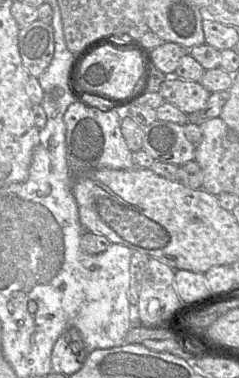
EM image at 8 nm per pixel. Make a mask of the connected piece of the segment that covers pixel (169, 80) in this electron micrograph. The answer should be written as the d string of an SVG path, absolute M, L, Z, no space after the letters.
M177 76L167 77L159 94L165 102L175 105L187 115L203 109L211 95L200 82L186 81Z

